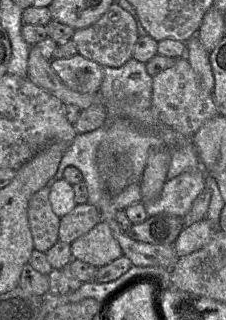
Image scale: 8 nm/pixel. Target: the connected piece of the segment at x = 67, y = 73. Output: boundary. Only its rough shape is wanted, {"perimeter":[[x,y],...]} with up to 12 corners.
{"perimeter":[[75,54],[52,59],[71,90],[96,93],[103,66]]}

